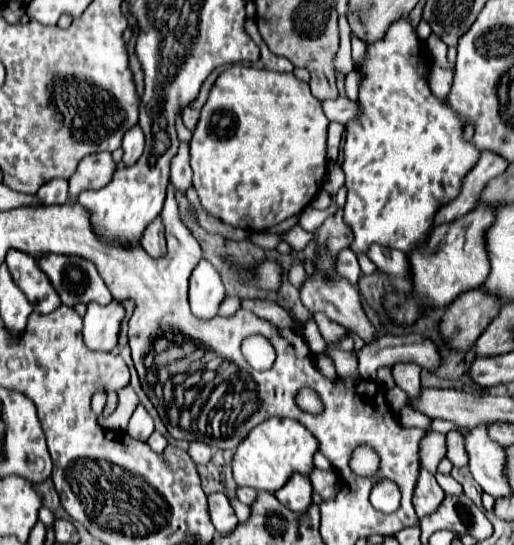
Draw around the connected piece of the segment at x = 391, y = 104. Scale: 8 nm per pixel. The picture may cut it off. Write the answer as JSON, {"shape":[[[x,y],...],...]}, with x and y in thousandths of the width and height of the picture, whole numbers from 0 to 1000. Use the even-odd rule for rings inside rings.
{"shape":[[[794,29],[774,33],[751,55],[743,73],[712,84],[712,106],[696,132],[704,136],[696,161],[696,217],[673,228],[669,250],[669,294],[665,312],[673,323],[677,367],[669,378],[669,407],[689,429],[685,459],[712,466],[720,448],[743,448],[755,455],[805,462],[833,433],[844,415],[844,393],[856,378],[879,371],[895,349],[903,323],[926,305],[934,275],[903,257],[903,224],[891,206],[837,169],[833,125],[840,121],[825,77],[813,70],[809,51]]]}

